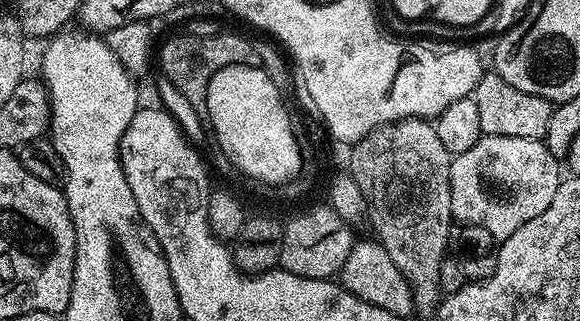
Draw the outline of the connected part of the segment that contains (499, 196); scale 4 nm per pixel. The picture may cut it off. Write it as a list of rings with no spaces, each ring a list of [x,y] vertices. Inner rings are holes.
[[[482,135],[474,147],[467,153],[452,156],[449,164],[449,184],[451,185],[451,209],[458,224],[466,223],[469,227],[482,227],[494,241],[511,237],[515,229],[527,225],[534,217],[539,217],[555,197],[563,178],[563,167],[558,156],[552,155],[547,145],[540,139],[527,137],[499,137]]]

